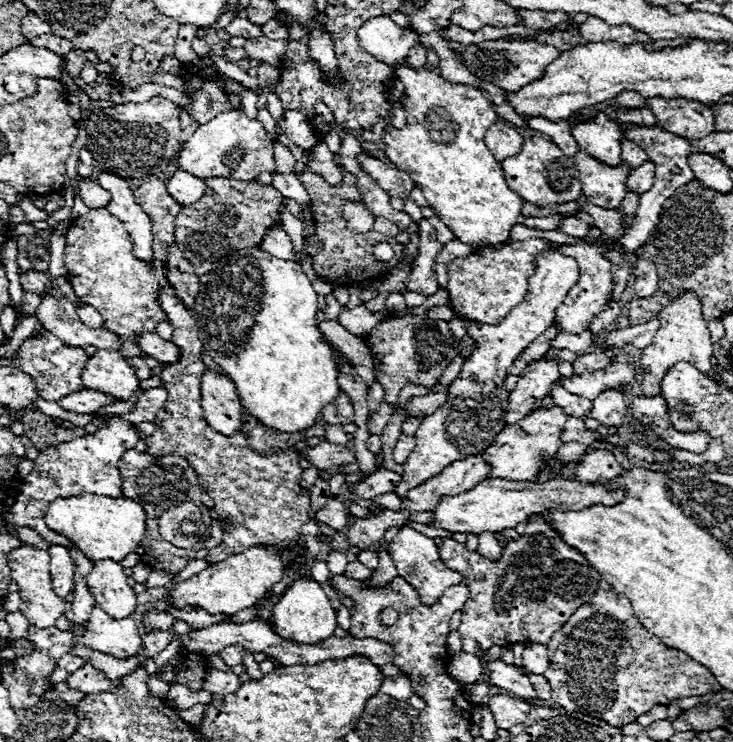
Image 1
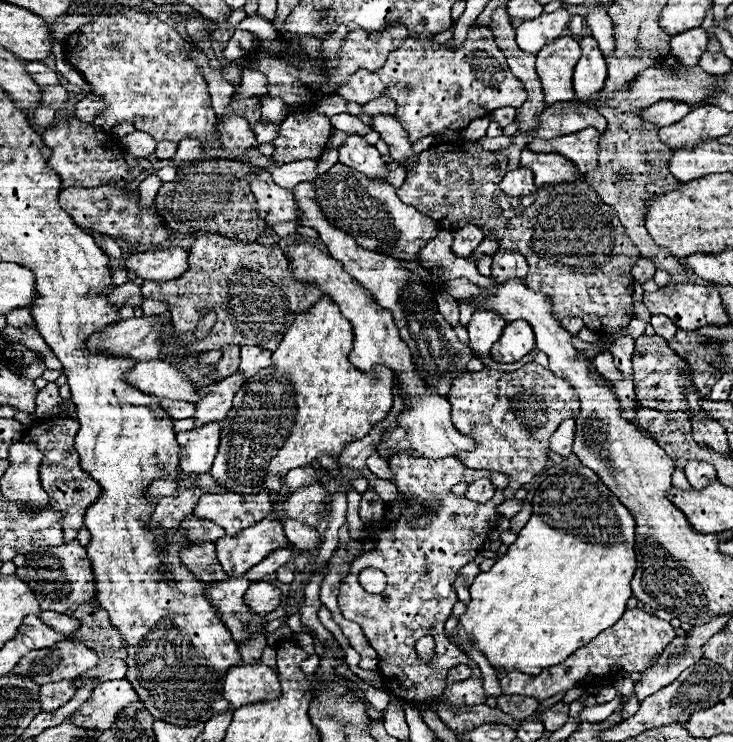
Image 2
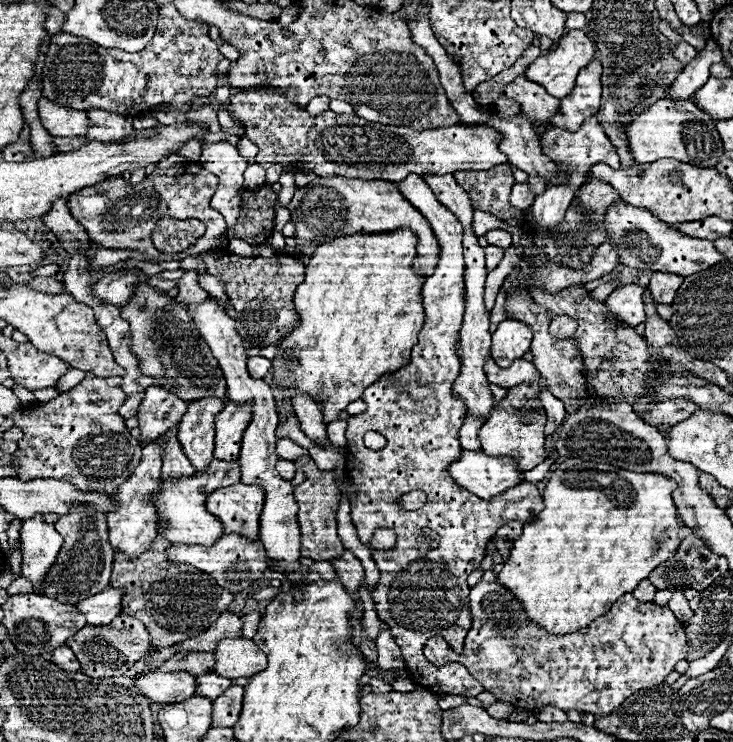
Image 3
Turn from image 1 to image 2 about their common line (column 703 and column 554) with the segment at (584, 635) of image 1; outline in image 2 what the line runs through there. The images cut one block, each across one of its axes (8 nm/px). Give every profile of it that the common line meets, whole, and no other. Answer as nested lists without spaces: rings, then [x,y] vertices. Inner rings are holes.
[[[640,608],[626,610],[624,616],[606,632],[600,632],[590,644],[576,650],[568,660],[546,668],[538,676],[528,676],[522,672],[496,672],[502,694],[522,694],[532,696],[538,702],[552,698],[554,694],[568,692],[572,688],[594,688],[602,680],[614,680],[620,672],[642,672],[652,666],[656,654],[664,650],[664,646],[676,636],[670,622],[660,620],[652,614],[646,614]]]

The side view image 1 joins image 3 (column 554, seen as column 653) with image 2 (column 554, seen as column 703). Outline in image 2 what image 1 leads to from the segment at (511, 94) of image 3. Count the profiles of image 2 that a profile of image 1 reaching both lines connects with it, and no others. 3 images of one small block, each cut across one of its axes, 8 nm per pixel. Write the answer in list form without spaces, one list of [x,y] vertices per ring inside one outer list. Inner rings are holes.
[[[556,102],[540,114],[540,124],[534,130],[528,130],[526,134],[548,140],[580,132],[586,126],[594,126],[596,130],[604,132],[604,124],[604,116],[600,116],[594,108],[588,108],[586,104]]]

